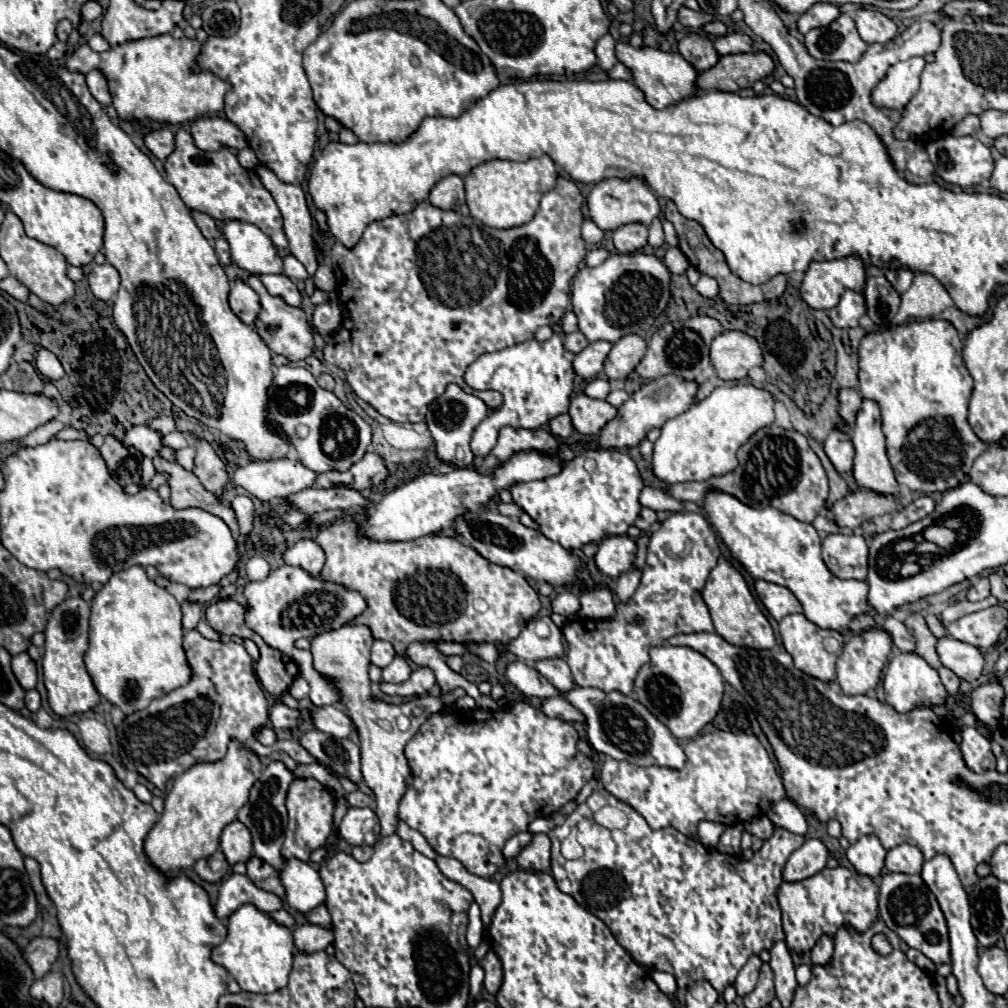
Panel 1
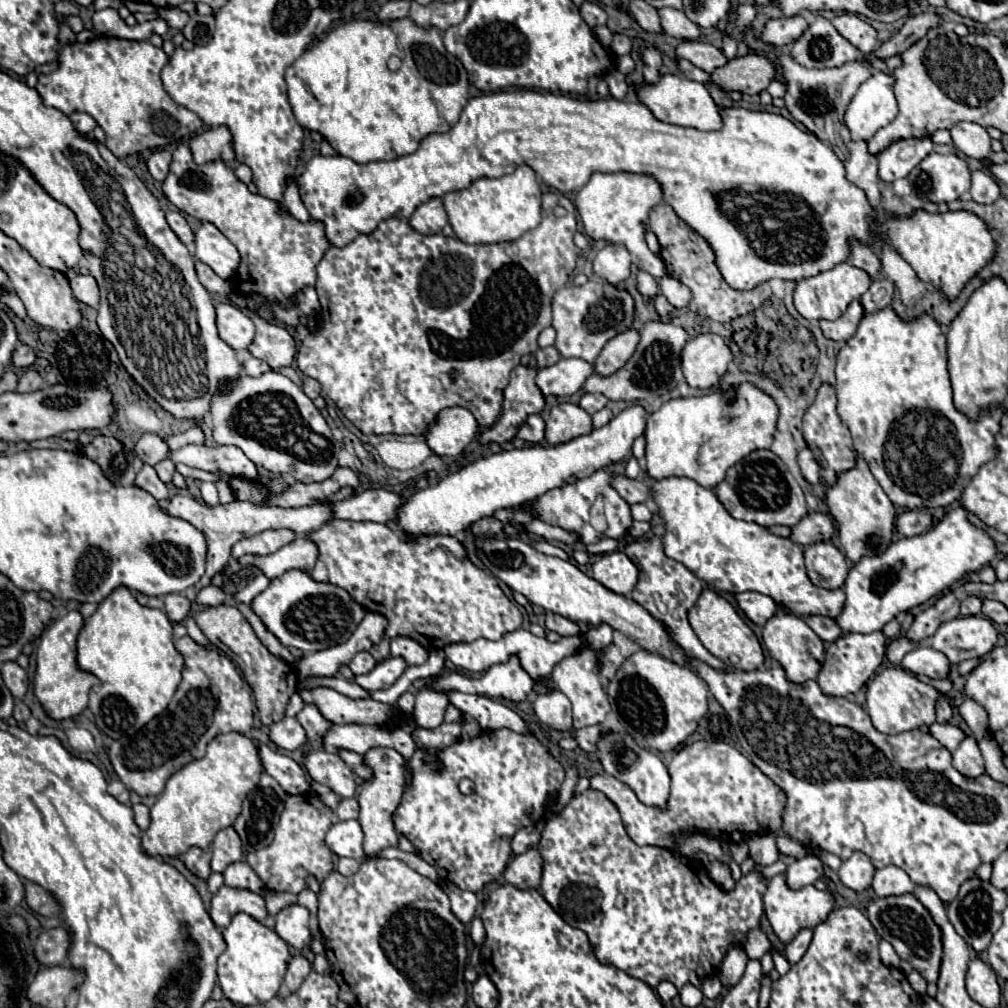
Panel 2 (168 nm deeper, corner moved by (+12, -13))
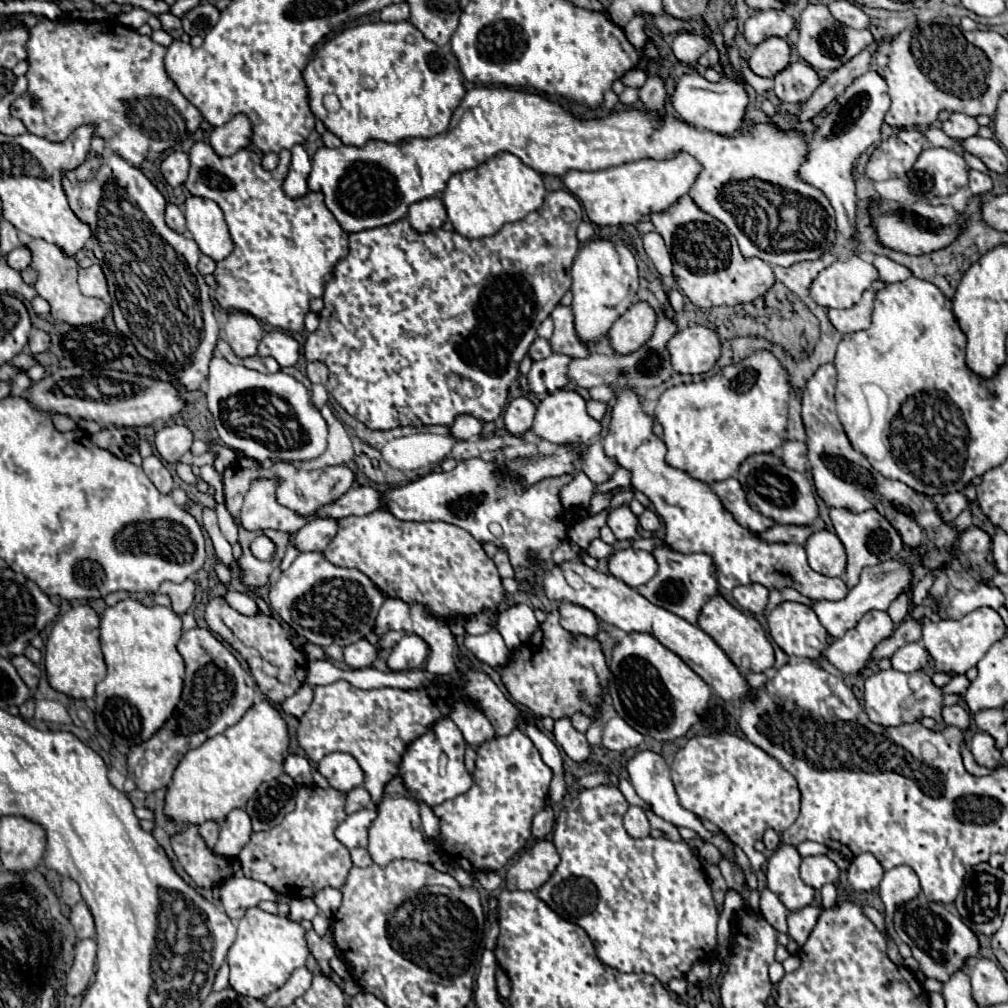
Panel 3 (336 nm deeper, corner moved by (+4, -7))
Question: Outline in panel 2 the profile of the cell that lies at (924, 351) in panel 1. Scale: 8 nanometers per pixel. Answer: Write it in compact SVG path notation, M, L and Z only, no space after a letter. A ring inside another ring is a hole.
M885 307L879 309L877 313L867 313L861 319L861 325L857 329L857 333L841 347L841 351L837 353L837 365L835 365L835 391L837 391L837 413L841 417L841 421L847 425L851 437L853 437L853 447L855 451L867 461L869 471L873 473L873 477L877 479L877 483L881 485L881 489L887 493L887 497L901 507L907 509L931 509L931 507L947 507L953 501L957 501L965 489L965 485L969 485L969 481L975 477L977 469L981 465L985 465L985 461L991 461L997 455L997 445L995 445L995 435L999 433L1001 425L1001 415L1003 411L1003 403L995 405L995 407L987 407L979 413L977 419L969 419L965 417L961 411L955 409L953 405L953 393L951 393L951 383L949 383L949 373L947 373L947 339L945 333L941 331L941 327L937 325L937 321L933 321L933 317L929 317L929 313L923 313L911 321L903 321L893 307Z

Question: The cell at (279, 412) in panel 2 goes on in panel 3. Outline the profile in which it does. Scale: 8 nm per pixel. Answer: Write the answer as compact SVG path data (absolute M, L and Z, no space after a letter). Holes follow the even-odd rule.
M217 353L209 365L207 403L221 441L259 463L265 459L287 463L309 461L327 451L325 419L311 403L307 387L283 371L265 375L241 365L231 365Z

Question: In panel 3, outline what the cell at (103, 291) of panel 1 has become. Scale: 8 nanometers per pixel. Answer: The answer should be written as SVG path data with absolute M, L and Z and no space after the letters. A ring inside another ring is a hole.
M91 265L89 269L79 269L79 287L83 295L89 297L99 297L99 299L109 299L107 293L107 281L99 265Z

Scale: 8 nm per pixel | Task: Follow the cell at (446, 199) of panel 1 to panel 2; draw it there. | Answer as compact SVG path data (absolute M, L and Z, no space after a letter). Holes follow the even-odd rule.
M435 197L435 199L429 199L423 205L419 205L415 209L415 213L409 217L409 225L425 235L441 233L441 229L447 225L447 213L445 213L443 201L439 197Z

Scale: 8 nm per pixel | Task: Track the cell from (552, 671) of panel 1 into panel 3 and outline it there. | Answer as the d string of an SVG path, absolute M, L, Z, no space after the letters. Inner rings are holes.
M561 717L555 719L555 727L553 727L553 735L555 735L555 743L577 763L585 761L589 757L589 743L585 739L583 733L579 733L569 717Z

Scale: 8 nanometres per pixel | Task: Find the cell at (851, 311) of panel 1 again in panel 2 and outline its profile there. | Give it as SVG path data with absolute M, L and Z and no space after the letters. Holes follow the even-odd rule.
M853 301L839 319L835 319L835 321L821 319L819 327L825 333L825 337L829 337L833 341L847 341L857 331L857 325L863 319L863 313L865 313L863 305L859 301Z

